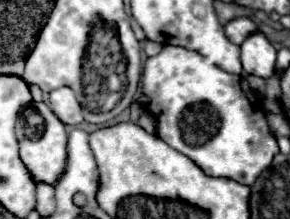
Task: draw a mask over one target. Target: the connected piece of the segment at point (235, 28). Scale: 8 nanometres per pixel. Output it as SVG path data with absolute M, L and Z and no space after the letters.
M238 17L238 19L232 19L232 21L224 27L224 31L226 31L226 37L228 37L232 43L242 45L248 35L252 35L252 33L258 31L258 25L256 25L250 17Z

